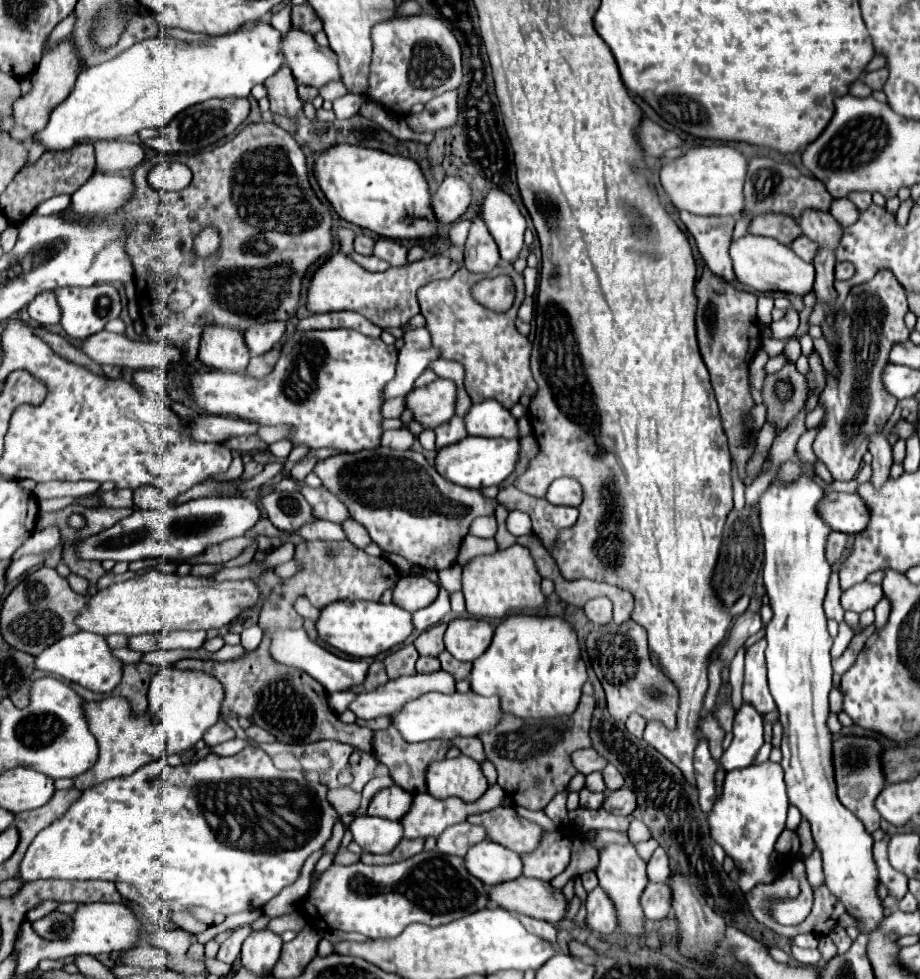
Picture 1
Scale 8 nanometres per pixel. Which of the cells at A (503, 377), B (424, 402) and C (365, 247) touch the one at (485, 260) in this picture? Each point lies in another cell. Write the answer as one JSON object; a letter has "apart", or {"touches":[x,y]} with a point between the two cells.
{"A":{"touches":[480,273]},"B":"apart","C":"apart"}

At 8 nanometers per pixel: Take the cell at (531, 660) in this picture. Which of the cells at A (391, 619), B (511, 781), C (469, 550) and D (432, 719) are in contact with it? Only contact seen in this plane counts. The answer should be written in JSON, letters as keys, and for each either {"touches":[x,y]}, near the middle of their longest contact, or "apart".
{"A":"apart","B":{"touches":[537,718]},"C":"apart","D":{"touches":[490,696]}}

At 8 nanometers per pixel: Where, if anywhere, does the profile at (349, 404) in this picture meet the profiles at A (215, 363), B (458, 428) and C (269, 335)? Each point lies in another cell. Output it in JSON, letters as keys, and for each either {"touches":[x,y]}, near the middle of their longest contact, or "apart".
{"A":{"touches":[222,372]},"B":"apart","C":{"touches":[283,338]}}

